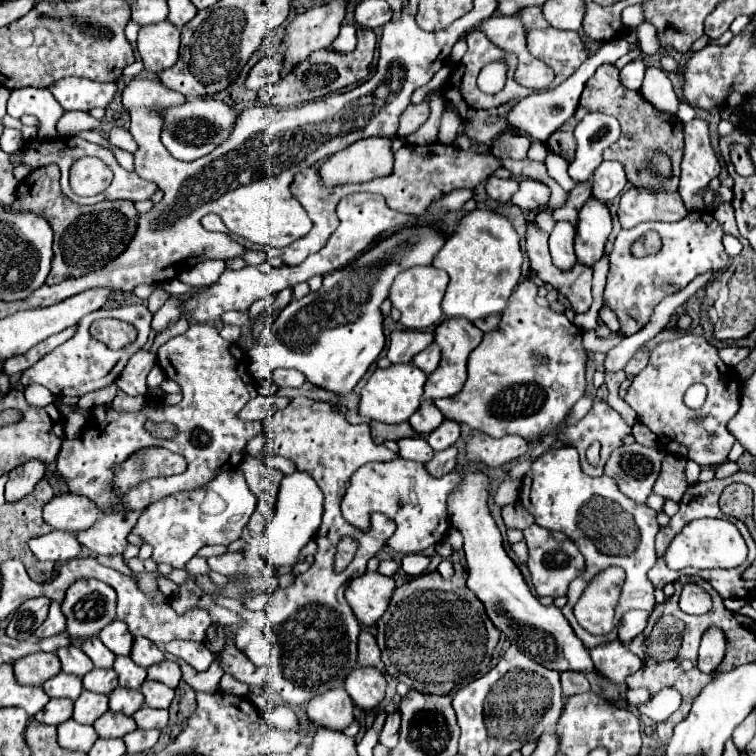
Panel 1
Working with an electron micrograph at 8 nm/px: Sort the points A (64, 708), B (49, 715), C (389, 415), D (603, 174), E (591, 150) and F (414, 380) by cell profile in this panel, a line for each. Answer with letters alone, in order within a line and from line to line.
A B
C F
D
E

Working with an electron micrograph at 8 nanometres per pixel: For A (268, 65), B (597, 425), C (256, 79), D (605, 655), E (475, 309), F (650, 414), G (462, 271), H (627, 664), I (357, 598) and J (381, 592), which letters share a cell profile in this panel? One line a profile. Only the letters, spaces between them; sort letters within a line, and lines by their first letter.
A C
B
D H
E G
F
I J

